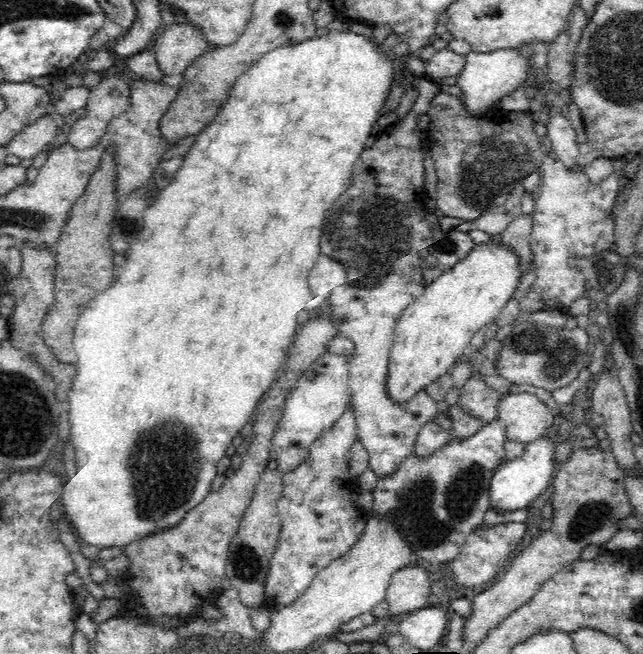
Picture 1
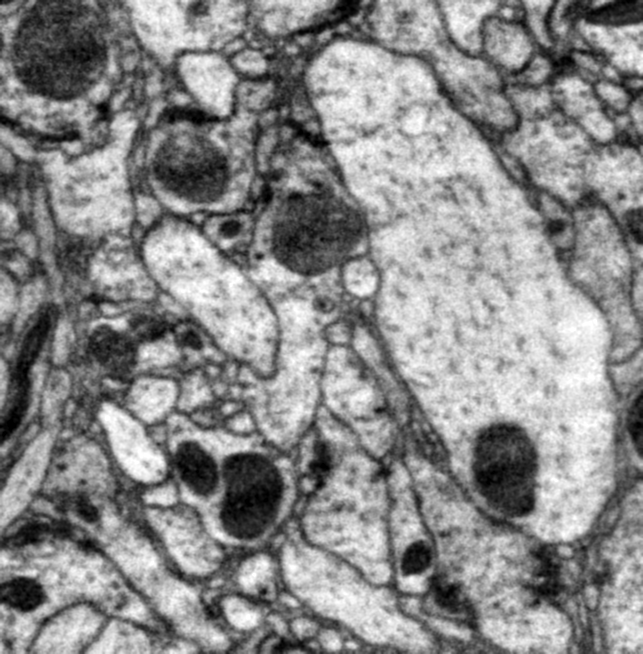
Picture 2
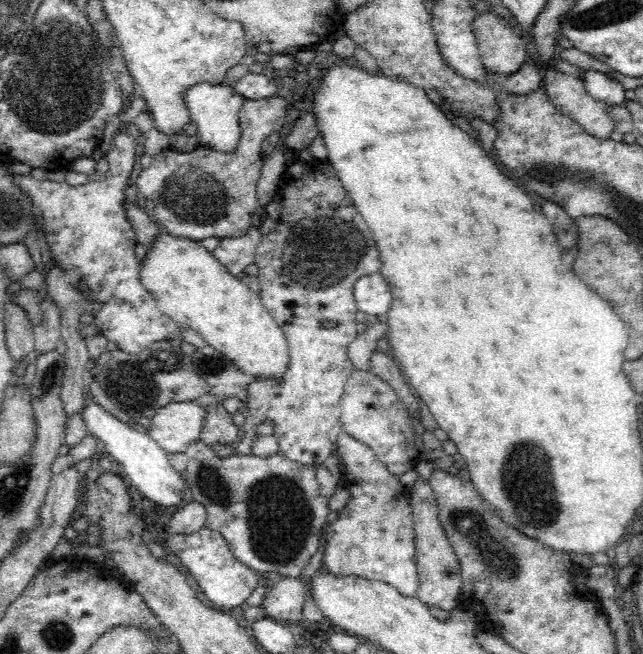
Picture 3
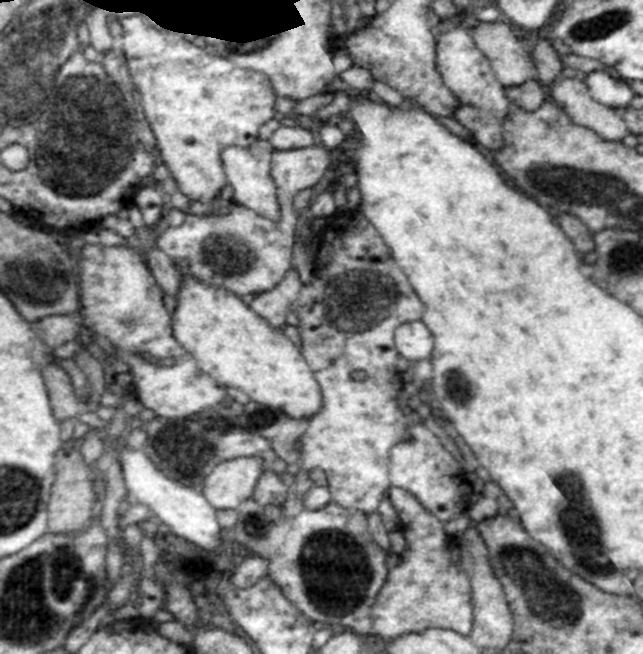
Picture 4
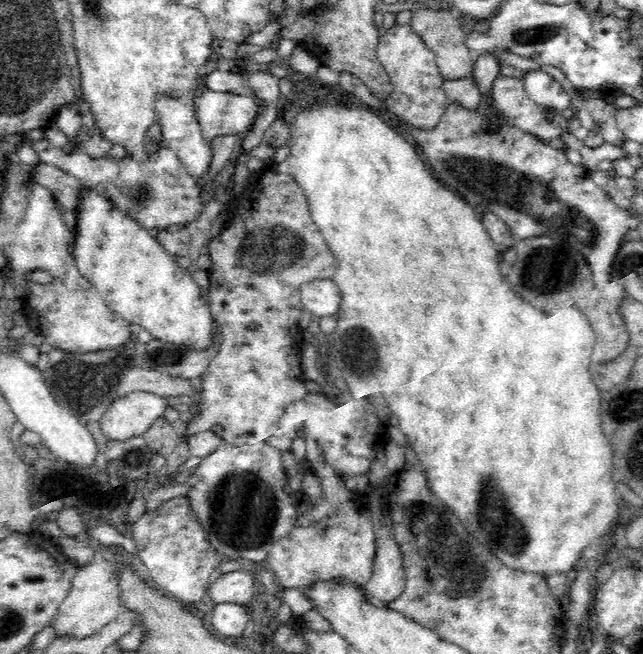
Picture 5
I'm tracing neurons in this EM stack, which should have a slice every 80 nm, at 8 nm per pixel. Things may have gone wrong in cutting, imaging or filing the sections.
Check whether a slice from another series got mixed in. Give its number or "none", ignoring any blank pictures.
none

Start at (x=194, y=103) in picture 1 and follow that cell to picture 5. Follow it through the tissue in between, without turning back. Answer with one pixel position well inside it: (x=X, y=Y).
(x=344, y=39)

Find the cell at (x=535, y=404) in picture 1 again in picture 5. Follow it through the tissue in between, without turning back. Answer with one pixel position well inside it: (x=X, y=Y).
(x=130, y=416)

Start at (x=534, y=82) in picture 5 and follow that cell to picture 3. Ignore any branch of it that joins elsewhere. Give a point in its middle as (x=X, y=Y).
(x=601, y=87)

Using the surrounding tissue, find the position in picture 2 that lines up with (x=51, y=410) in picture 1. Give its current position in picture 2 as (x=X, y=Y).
(x=632, y=413)

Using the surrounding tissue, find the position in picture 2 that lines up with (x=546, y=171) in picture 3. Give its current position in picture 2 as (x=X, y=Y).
(x=544, y=166)

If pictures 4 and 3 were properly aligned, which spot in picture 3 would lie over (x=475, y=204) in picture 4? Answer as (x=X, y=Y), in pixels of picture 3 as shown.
(x=457, y=187)

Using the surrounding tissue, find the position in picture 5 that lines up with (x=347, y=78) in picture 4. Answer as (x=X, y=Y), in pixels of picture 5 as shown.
(x=292, y=55)

